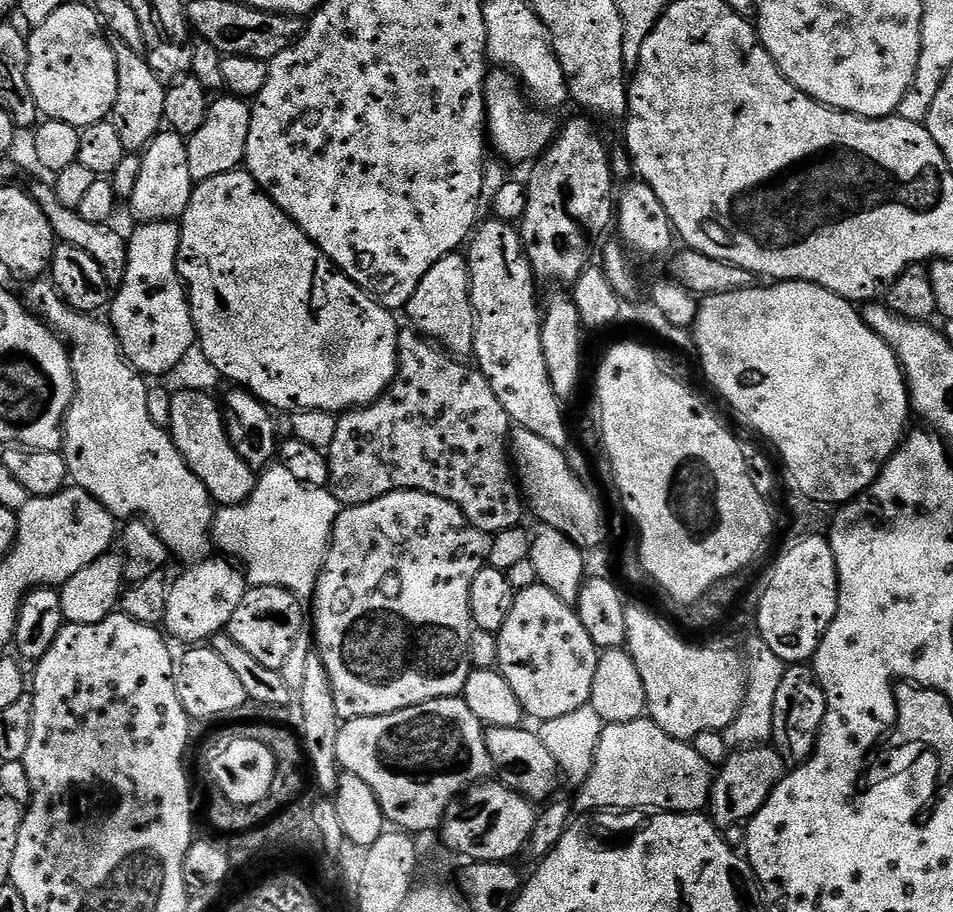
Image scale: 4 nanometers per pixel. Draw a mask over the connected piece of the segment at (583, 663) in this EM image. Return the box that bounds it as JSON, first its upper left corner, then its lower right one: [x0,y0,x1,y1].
[496,582,601,722]

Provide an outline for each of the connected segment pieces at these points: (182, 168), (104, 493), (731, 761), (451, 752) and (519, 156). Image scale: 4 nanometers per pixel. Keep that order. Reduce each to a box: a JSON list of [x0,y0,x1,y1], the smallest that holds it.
[[130,130,194,224],[27,278,214,566],[706,746,785,830],[337,696,494,834],[484,70,558,162]]

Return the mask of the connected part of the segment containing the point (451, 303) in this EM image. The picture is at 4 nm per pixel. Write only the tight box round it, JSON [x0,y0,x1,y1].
[406,254,476,358]

